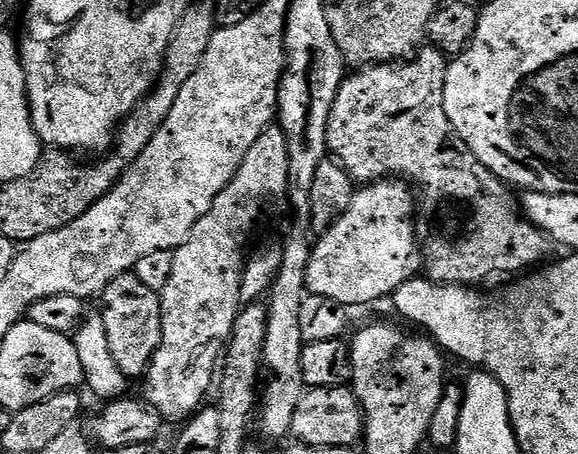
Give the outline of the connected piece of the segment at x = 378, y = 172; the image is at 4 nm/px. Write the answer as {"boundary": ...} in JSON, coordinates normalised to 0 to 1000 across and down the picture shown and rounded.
{"boundary":[[[735,99],[706,134],[647,139],[612,154],[612,165],[599,163],[566,275],[567,339],[625,407],[675,390],[715,394],[721,531],[739,615],[747,623],[832,628],[825,623],[851,606],[927,590],[948,557],[953,529],[908,478],[896,432],[856,392],[787,293],[766,231],[775,150],[773,123],[754,104]]]}

